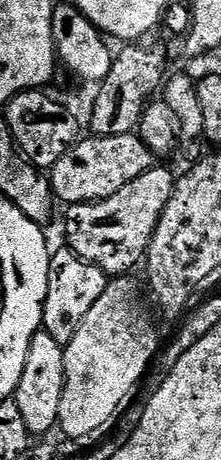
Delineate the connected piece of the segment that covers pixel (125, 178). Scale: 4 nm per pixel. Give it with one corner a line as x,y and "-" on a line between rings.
137,133
120,137
90,135
79,138
56,165
49,168
48,178
54,198
59,204
99,203
101,199
120,193
124,185
136,181
140,173
148,173
156,165
156,156

